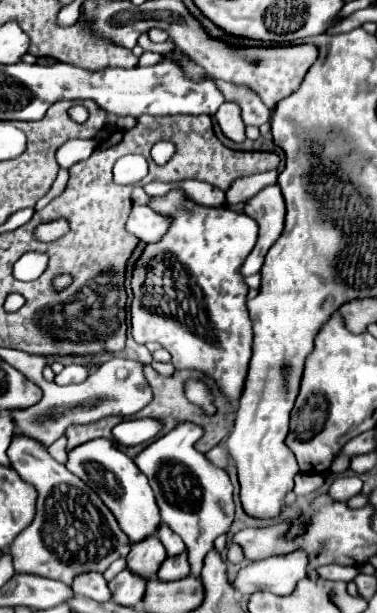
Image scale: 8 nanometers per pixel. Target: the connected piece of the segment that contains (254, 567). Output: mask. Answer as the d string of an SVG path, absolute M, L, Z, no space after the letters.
M292 552L288 556L272 556L268 560L258 560L258 562L252 562L248 566L244 566L238 574L238 578L234 580L234 588L238 594L244 594L244 596L250 596L254 592L272 592L272 594L292 594L296 584L306 576L306 558L304 552Z

